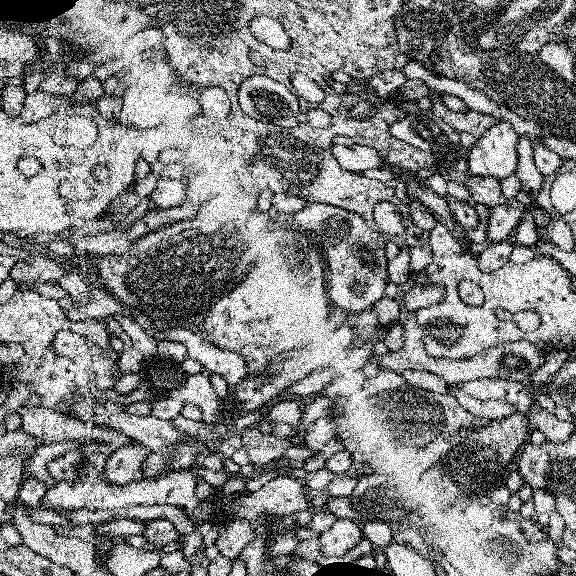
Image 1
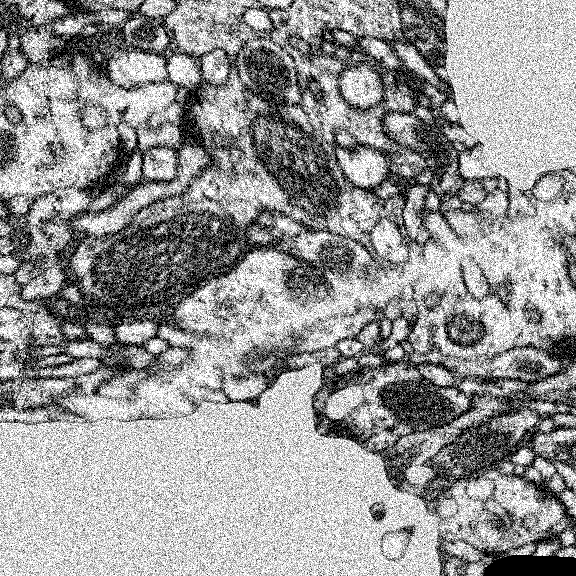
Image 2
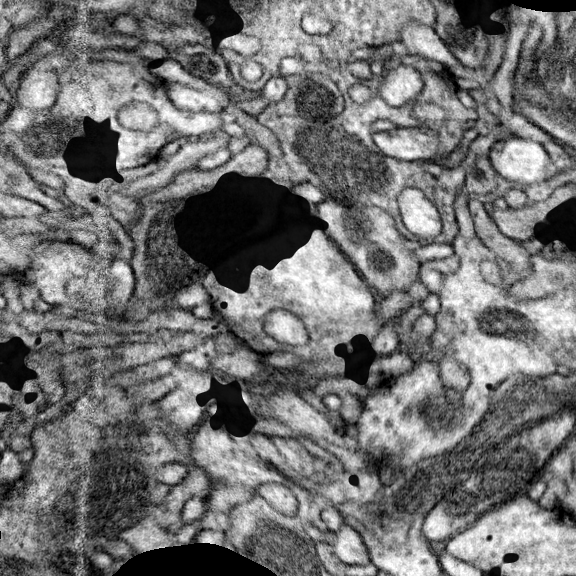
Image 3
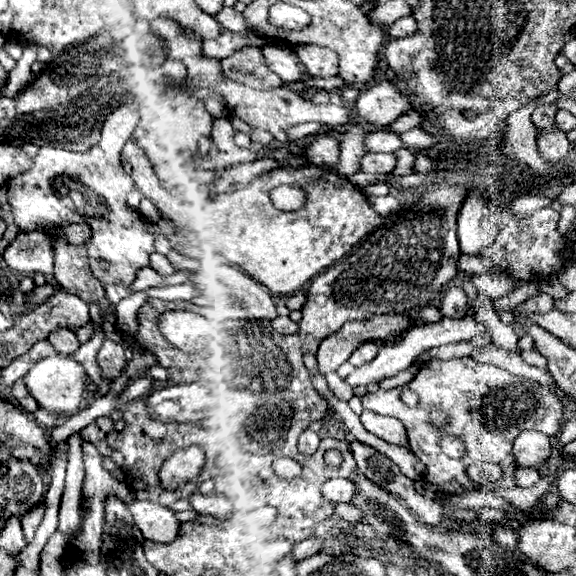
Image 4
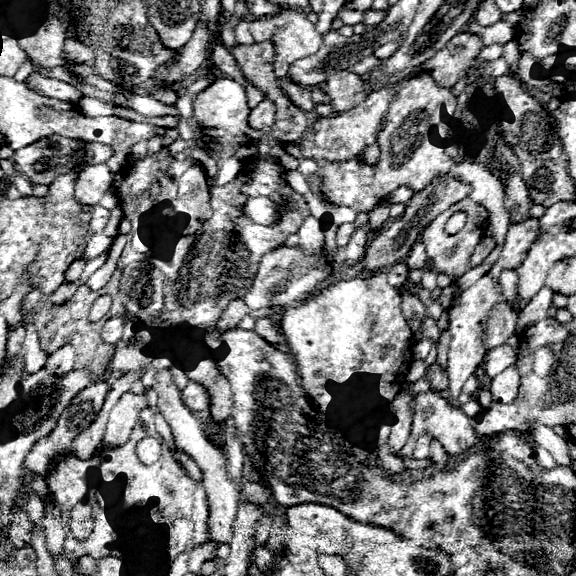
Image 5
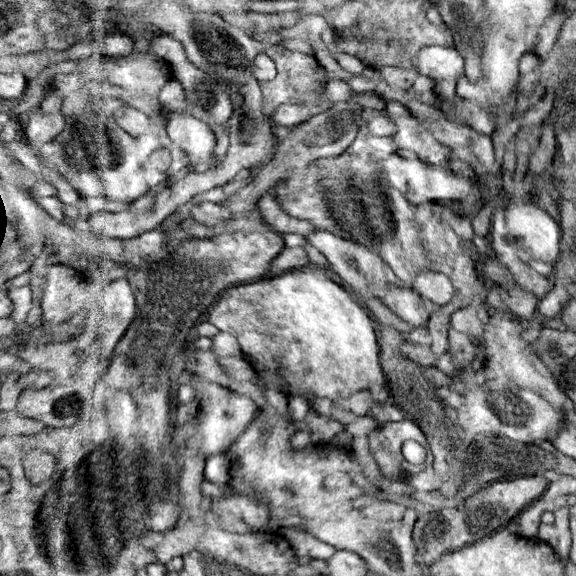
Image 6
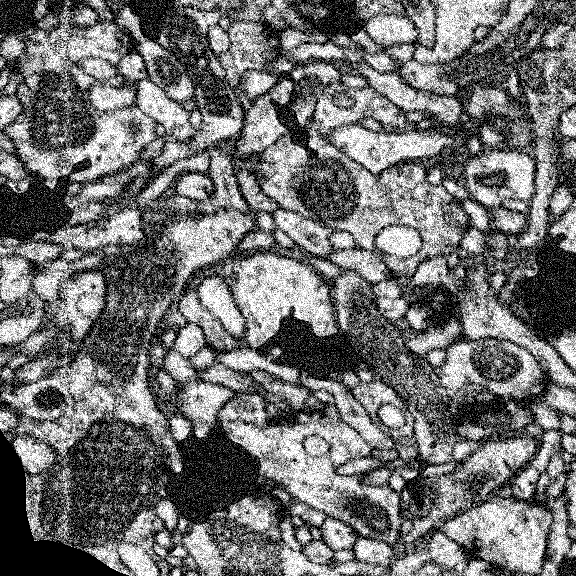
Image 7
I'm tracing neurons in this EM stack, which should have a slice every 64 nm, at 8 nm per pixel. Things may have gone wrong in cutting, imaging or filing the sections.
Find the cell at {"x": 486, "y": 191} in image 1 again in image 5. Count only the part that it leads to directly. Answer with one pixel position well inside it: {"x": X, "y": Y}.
{"x": 263, "y": 116}

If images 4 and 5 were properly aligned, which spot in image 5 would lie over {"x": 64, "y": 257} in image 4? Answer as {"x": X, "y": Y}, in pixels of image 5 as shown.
{"x": 340, "y": 130}

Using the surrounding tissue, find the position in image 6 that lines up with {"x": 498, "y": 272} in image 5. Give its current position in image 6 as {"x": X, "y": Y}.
{"x": 350, "y": 496}

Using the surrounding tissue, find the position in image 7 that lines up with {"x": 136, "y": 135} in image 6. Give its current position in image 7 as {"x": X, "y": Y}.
{"x": 103, "y": 108}

